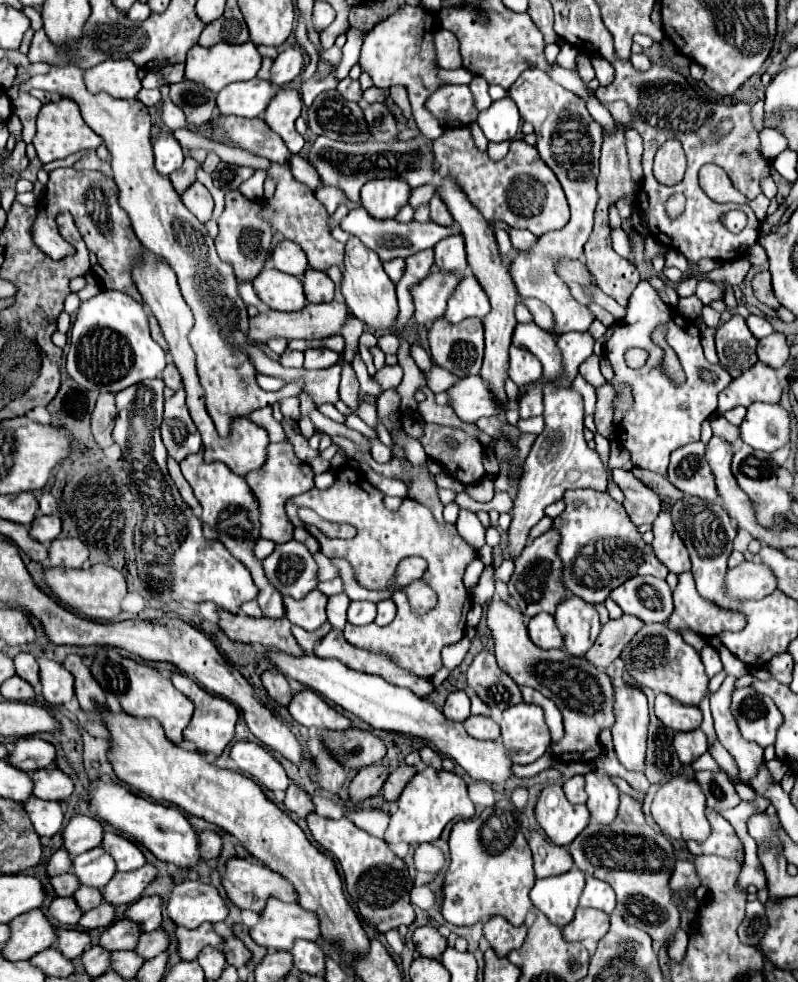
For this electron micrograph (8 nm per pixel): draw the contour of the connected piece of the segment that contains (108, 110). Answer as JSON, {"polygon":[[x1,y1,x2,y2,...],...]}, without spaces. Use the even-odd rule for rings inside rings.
{"polygon":[[75,64,53,66,47,74,33,76,29,80,29,90,31,88,47,90,51,94,59,94,63,98,75,100,75,104,79,106,87,126,91,126,93,132,103,138,103,142,111,154,113,180,115,180,117,190,119,190,117,192,119,206,129,214,131,228,133,228,135,236,139,238,139,242,143,244,143,248,147,252,151,252,159,260,167,262,173,268,173,272,177,274,181,294,183,294,185,302,189,304,189,308,193,310,193,316,195,316,195,324,189,332,189,342,191,342,193,352,197,356,197,374,199,374,199,382,205,390,205,406,207,406,209,416,215,422,217,432,221,436,227,436,231,418,245,416,257,408,265,408,269,404,275,404,281,398,298,396,303,386,301,382,285,385,277,392,267,392,257,384,257,370,255,370,249,354,241,348,243,344,247,344,249,316,247,316,247,306,243,304,243,300,237,294,237,280,233,278,233,268,229,266,229,262,225,262,217,256,215,246,213,246,213,238,207,234,205,224,197,222,197,218,193,218,193,214,185,208,185,204,181,202,181,196,175,192,173,184,169,182,169,176,163,176,161,172,157,172,157,168,153,164,153,152,151,152,151,122,149,122,149,112,143,106,143,102,139,102,139,100,115,100,115,98,109,98,107,94,101,94,101,92,99,94,89,92,85,82,83,82,83,70],[205,270,213,272,213,276,205,278,203,276]]}

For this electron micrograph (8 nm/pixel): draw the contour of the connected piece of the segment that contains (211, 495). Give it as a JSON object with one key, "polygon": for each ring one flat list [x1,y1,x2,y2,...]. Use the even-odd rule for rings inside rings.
{"polygon":[[201,450,197,454,191,454,189,458,185,458,185,462,181,462,181,472,183,472,185,480,191,484,193,492,203,508,201,520,207,522,219,534,219,540,223,542,223,546,249,568,253,582,259,588,257,602,263,610,263,616,265,618,285,618,285,604,283,604,281,594,277,594,277,590,273,590,273,586,269,586,269,582,261,570,261,562,257,558,253,558,253,552,251,552,253,542,259,538,257,536,259,518,257,518,257,498,253,496,245,478,231,472,229,466,225,466,223,462,205,462]]}

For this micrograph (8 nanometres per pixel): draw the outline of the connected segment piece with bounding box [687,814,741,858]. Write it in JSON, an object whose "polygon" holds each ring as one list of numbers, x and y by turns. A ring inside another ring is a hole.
{"polygon":[[707,814,711,824,711,834,703,842,687,842,691,854,717,854,717,856,735,856,741,848,741,842,733,826,721,814]]}

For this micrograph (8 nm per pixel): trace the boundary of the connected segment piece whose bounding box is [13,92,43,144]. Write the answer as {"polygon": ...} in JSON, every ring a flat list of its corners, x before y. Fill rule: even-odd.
{"polygon":[[19,92,19,96,13,102,13,112,19,116,23,124,23,141,26,144,32,143,33,136,35,136,35,118,41,106,43,104,27,92]]}

